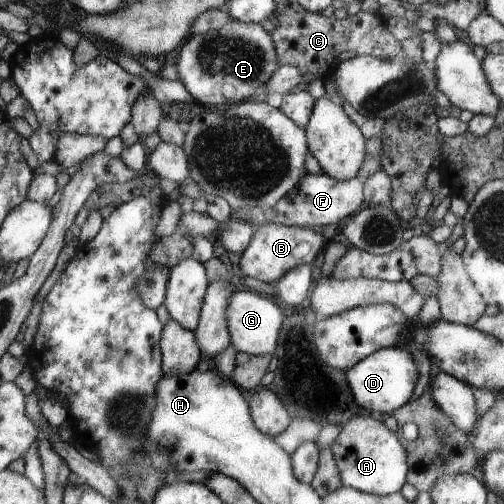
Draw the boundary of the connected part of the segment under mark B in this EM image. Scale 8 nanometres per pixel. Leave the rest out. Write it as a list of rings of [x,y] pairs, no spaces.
[[[263,224],[256,229],[247,249],[240,255],[240,270],[245,277],[250,276],[250,278],[270,284],[280,280],[284,273],[290,272],[298,265],[310,264],[308,254],[312,252],[312,256],[316,256],[320,250],[318,246],[324,246],[324,238],[312,227]]]

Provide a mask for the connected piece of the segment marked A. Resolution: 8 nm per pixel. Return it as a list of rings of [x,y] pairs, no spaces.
[[[360,415],[352,418],[329,447],[341,474],[341,484],[345,487],[368,494],[389,495],[400,491],[407,482],[409,466],[406,450],[398,436],[378,420]]]

